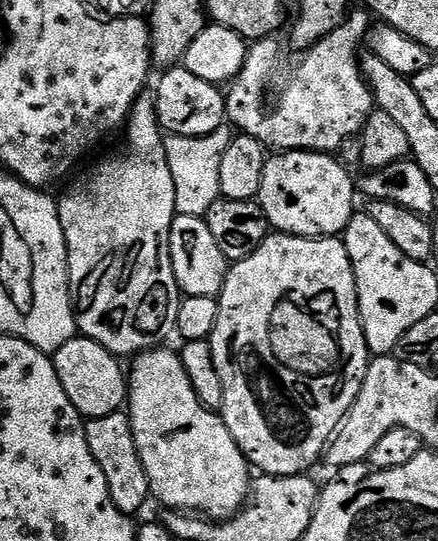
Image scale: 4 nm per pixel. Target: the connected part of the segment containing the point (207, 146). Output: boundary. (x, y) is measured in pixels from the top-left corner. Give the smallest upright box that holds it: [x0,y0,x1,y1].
[165,126,235,217]

